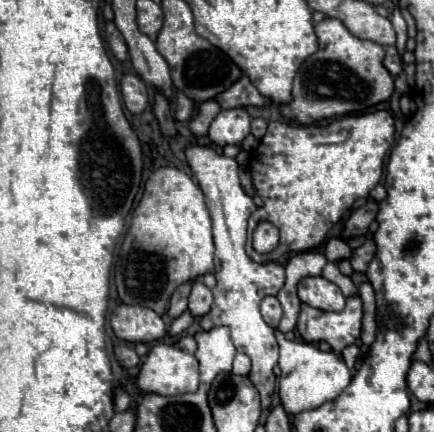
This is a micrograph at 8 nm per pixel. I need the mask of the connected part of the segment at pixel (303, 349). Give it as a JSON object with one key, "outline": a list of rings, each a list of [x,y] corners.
{"outline":[[[275,329],[275,336],[279,346],[278,365],[282,370],[280,376],[280,400],[288,414],[298,414],[304,410],[314,410],[320,404],[334,400],[352,380],[352,372],[344,364],[344,360],[336,352],[324,352],[316,344],[304,340],[286,340],[286,336]]]}

